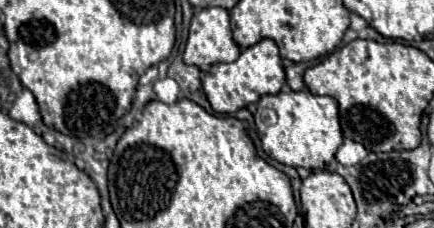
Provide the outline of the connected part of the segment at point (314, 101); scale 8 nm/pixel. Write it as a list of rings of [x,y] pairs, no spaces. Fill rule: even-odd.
[[[303,91],[263,95],[257,103],[257,111],[253,117],[255,117],[255,127],[261,139],[263,151],[271,159],[283,165],[305,167],[305,169],[325,169],[329,161],[335,157],[335,151],[343,141],[337,101],[333,97],[319,97]],[[265,109],[273,109],[277,113],[275,125],[265,123],[263,119]]]

